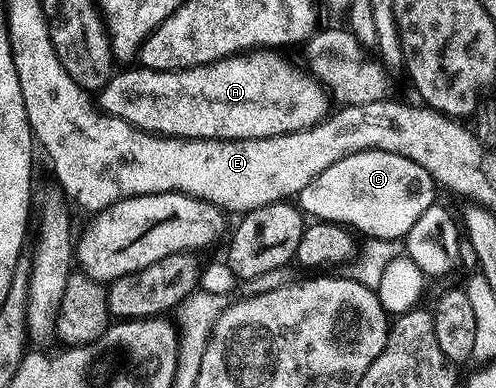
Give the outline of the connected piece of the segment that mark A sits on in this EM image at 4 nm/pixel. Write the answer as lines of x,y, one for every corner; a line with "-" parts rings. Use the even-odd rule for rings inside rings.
260,48
242,54
234,54
230,58
222,58
217,62
210,62
205,66
194,66
189,70
145,70
142,68
123,68
120,72
112,73
111,79
98,91
97,106
104,115
120,118
128,122
131,126
136,126
139,130
144,130
148,134
154,134
165,138
268,138
269,136
281,136
289,132
297,132
298,130
310,130
318,122
322,122
328,117
327,102
329,96
327,92
315,81
314,77
301,74
294,70
285,59
282,53
276,52
271,48

